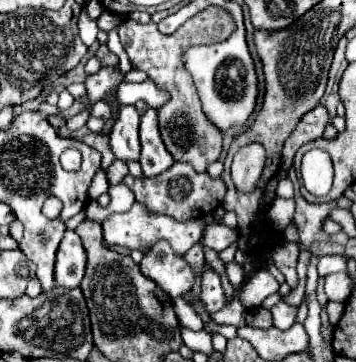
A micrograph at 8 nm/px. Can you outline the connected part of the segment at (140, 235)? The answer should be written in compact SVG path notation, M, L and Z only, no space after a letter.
M134 202L134 206L128 212L122 214L112 214L102 222L102 238L106 244L116 244L116 246L124 246L130 250L146 250L148 246L156 244L158 240L168 240L172 244L172 248L178 254L186 254L196 242L200 242L202 238L202 230L204 230L204 220L202 218L192 218L186 222L178 222L170 216L162 216L162 214L150 214L142 204Z

